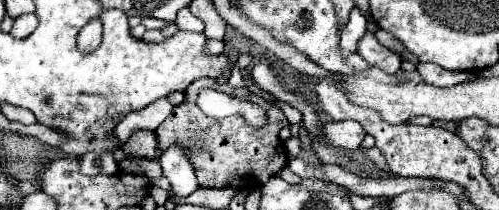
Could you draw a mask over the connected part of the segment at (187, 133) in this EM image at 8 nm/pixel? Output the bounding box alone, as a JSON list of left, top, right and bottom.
[155,89,289,191]

